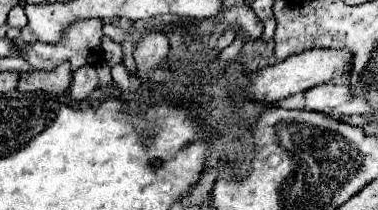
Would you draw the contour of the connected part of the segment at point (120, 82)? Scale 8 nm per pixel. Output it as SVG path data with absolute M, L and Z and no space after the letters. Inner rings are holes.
M122 62L116 64L111 69L111 75L113 77L113 81L116 86L121 90L128 90L129 89L129 75L123 66L124 64Z

